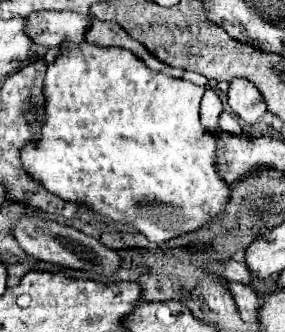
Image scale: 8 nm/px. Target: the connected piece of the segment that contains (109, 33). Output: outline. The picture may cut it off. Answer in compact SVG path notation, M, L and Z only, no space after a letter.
M92 16L92 28L88 28L85 35L85 41L92 42L92 44L100 44L100 46L120 46L120 48L128 48L132 50L140 60L144 60L144 64L156 72L162 72L162 74L168 74L168 76L174 76L174 78L182 78L182 80L188 80L188 82L194 82L194 84L200 84L200 86L206 86L208 80L202 76L202 74L196 74L196 72L188 72L188 70L178 70L178 68L172 68L160 60L156 60L140 42L132 40L124 28L120 28L120 24L116 22L104 22L100 18L94 18Z

